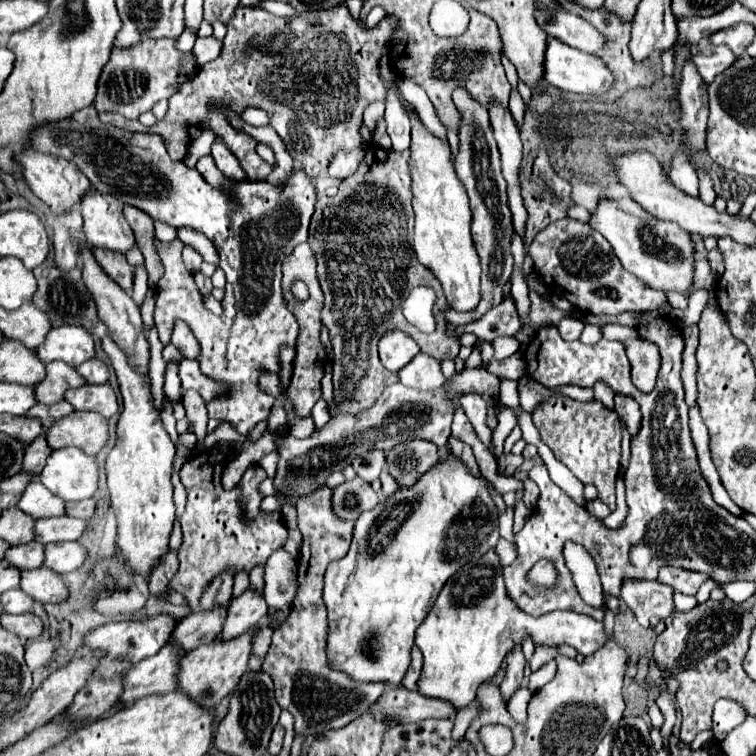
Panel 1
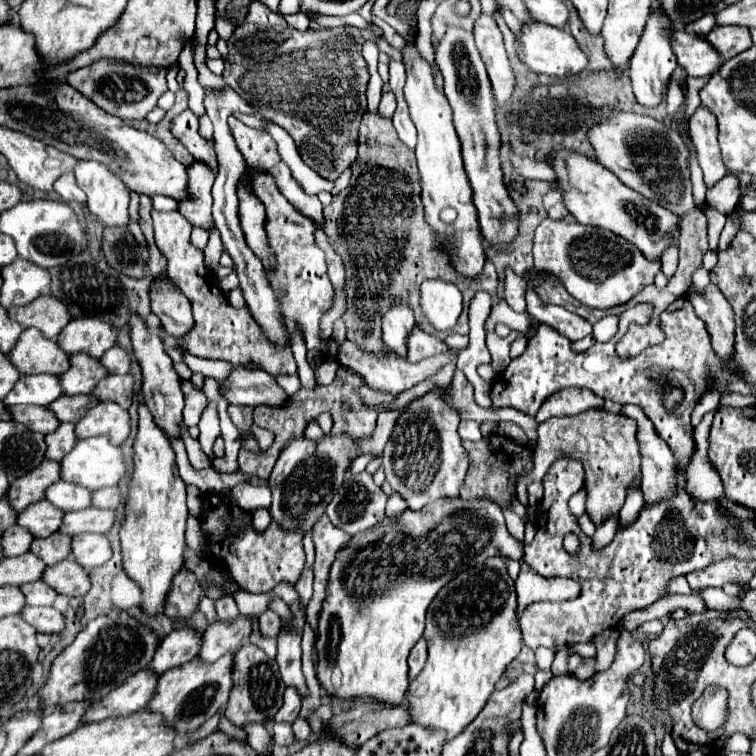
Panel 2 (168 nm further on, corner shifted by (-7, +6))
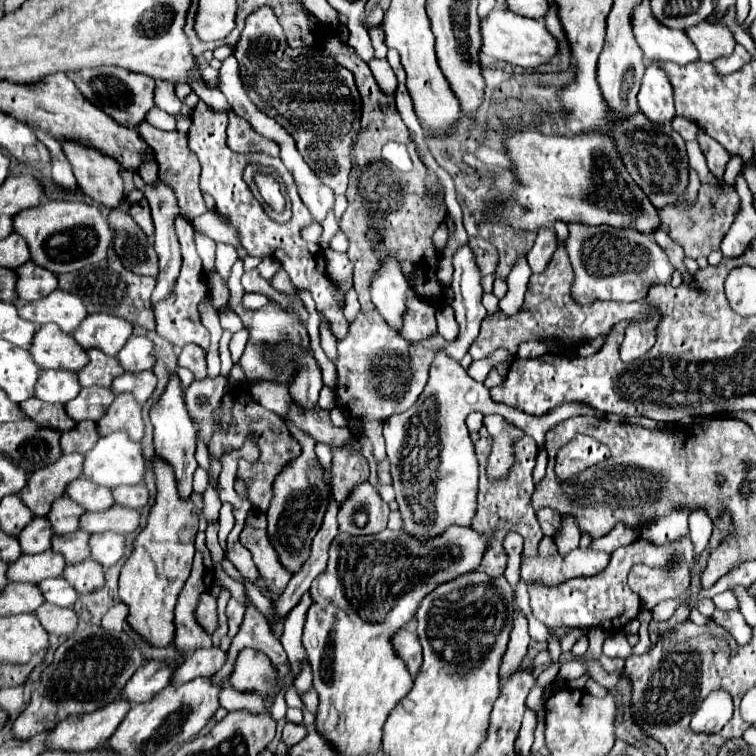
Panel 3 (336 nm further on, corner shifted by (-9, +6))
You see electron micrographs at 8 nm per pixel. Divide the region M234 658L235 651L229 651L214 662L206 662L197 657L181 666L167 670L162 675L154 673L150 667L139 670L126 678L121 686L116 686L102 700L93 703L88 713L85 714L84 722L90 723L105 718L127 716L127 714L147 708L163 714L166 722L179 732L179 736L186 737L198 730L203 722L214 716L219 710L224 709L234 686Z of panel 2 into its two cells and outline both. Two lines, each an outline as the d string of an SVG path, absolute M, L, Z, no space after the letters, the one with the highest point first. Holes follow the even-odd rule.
M229 651L214 662L206 662L197 657L167 670L159 675L156 693L148 703L147 709L163 714L166 722L176 728L180 737L190 735L198 730L203 722L224 709L234 686L234 658L235 651Z
M150 667L139 672L132 674L129 678L126 678L122 682L121 686L116 686L107 696L99 700L99 702L93 703L87 714L85 714L85 723L97 722L105 718L113 718L116 716L127 716L137 712L137 710L143 710L147 708L148 703L152 700L154 693L156 693L156 687L158 686L159 674L154 673Z

